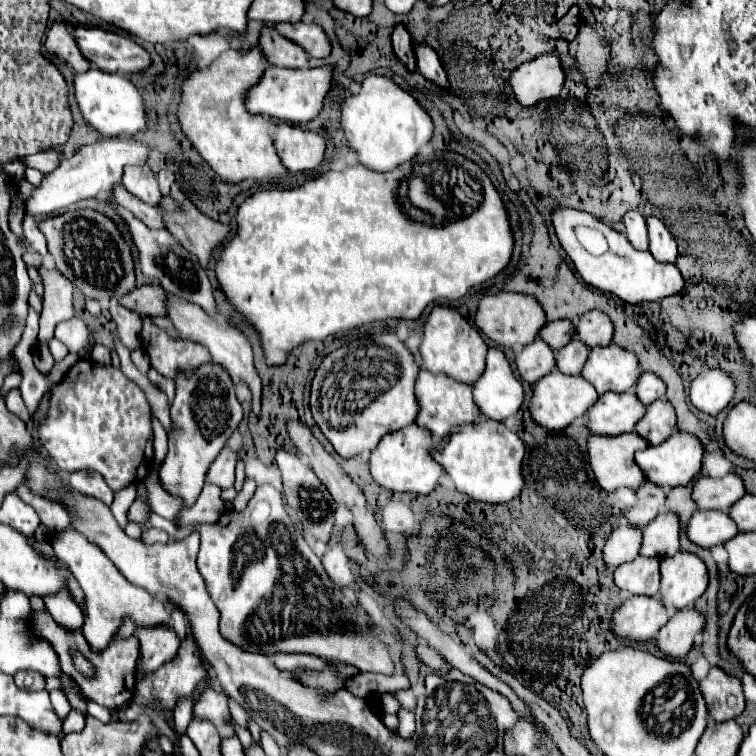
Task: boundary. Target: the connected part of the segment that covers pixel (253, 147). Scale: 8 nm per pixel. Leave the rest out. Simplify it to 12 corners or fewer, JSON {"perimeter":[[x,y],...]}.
{"perimeter":[[259,46],[183,82],[185,136],[225,182],[285,176],[247,92]]}

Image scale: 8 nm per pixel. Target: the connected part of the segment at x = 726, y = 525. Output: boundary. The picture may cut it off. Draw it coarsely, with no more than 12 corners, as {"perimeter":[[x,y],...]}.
{"perimeter":[[695,512],[687,524],[691,542],[725,544],[739,530],[727,512]]}

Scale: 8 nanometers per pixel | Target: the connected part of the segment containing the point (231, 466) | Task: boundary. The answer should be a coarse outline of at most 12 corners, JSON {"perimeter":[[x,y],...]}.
{"perimeter":[[229,444],[213,460],[207,482],[231,488],[239,452]]}

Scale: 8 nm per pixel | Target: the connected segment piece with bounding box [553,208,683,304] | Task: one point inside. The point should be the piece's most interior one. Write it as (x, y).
(605, 259)

